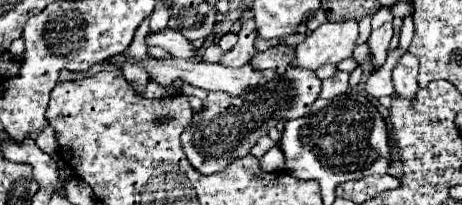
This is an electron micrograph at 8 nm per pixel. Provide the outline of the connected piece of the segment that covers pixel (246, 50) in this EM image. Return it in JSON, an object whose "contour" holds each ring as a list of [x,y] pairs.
{"contour":[[[245,20],[241,24],[241,30],[237,32],[237,36],[239,36],[237,46],[231,52],[227,52],[223,56],[223,60],[221,60],[223,66],[229,66],[229,68],[245,66],[257,54],[257,50],[255,50],[255,38],[257,38],[257,34],[255,34],[255,20]]]}

